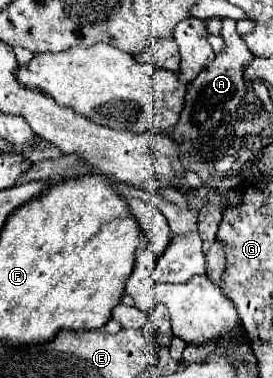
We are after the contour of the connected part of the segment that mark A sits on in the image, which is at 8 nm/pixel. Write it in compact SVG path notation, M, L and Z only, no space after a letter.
M224 19L222 21L222 37L226 41L226 47L222 53L216 55L216 59L190 83L190 89L186 93L186 105L180 113L180 121L178 125L168 133L172 141L182 143L182 141L194 141L198 137L200 129L210 129L216 121L220 121L222 117L228 115L226 107L232 107L232 111L238 109L238 105L244 101L246 97L246 79L242 75L242 65L246 65L246 61L250 61L254 55L248 51L248 47L244 45L244 41L240 39L240 35L236 33L236 21L234 19Z

